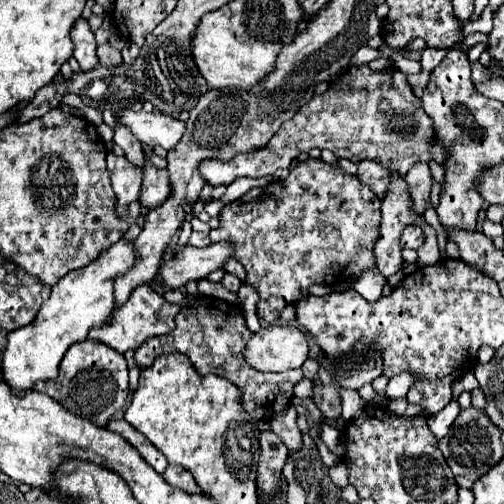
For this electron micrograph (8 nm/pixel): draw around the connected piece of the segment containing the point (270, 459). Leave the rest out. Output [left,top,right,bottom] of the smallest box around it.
[259,430,287,502]

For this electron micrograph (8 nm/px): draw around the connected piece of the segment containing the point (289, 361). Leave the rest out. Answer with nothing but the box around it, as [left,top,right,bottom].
[243,326,307,372]

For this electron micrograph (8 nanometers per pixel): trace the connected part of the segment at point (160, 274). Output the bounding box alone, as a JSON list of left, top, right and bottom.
[153,244,231,288]

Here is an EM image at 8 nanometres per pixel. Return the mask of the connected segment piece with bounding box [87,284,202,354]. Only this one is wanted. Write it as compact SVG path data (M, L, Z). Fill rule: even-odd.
M141 284L139 288L135 288L131 292L131 298L127 300L127 304L119 306L113 314L111 314L111 320L107 326L103 328L91 328L91 332L87 334L87 340L97 340L113 350L117 350L119 354L125 354L127 350L137 350L145 338L153 338L153 336L163 336L167 332L173 330L175 326L175 314L181 311L181 308L191 306L197 307L202 301L202 296L191 295L185 296L182 301L182 306L175 306L175 304L169 304L163 296L159 296L149 284Z

